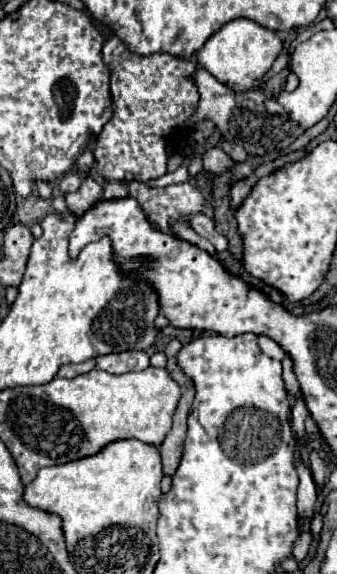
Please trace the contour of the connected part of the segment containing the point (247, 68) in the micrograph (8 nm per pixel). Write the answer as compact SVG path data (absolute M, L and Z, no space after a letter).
M235 19L223 25L197 53L199 65L207 69L217 81L233 91L249 91L259 85L263 75L271 69L273 61L281 53L283 43L275 31L257 25L251 19Z

